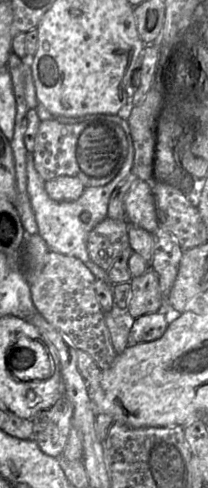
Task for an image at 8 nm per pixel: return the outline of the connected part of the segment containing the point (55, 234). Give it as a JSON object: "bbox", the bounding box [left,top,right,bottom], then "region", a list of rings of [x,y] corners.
{"bbox":[27,114,134,280],"region":[[[93,114],[83,116],[85,120],[108,120],[118,124],[127,137],[128,152],[118,174],[108,184],[100,187],[87,187],[79,199],[72,202],[57,202],[49,197],[45,189],[45,180],[34,166],[32,152],[27,154],[27,192],[38,225],[38,234],[45,240],[52,252],[74,256],[80,259],[93,273],[96,279],[108,280],[107,271],[96,265],[89,257],[87,240],[92,229],[107,217],[109,199],[112,192],[124,180],[133,167],[134,144],[128,121],[117,114]]]}

